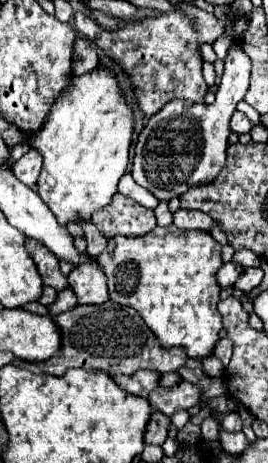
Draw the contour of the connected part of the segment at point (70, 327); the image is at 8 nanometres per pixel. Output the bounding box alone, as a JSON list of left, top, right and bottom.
[34,302,188,376]

